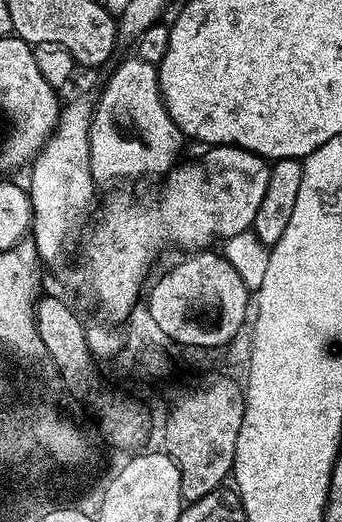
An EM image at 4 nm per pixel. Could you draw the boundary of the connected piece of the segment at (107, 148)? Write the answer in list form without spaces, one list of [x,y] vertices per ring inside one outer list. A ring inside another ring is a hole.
[[[127,59],[97,97],[89,135],[90,167],[96,186],[143,175],[161,177],[174,166],[174,156],[185,143],[185,136],[166,110],[157,70],[143,59]]]

